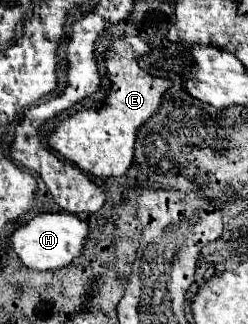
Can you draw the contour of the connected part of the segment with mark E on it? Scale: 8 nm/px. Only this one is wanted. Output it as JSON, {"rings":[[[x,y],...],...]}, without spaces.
{"rings":[[[137,37],[137,45],[131,47],[123,39],[115,39],[105,53],[105,67],[109,77],[109,89],[105,91],[105,99],[99,109],[85,109],[67,119],[59,121],[51,133],[47,135],[49,145],[75,163],[81,171],[93,177],[119,177],[125,175],[133,161],[133,145],[137,129],[157,111],[157,105],[169,89],[171,81],[163,77],[155,77],[145,73],[137,57],[145,55],[151,47]]]}

